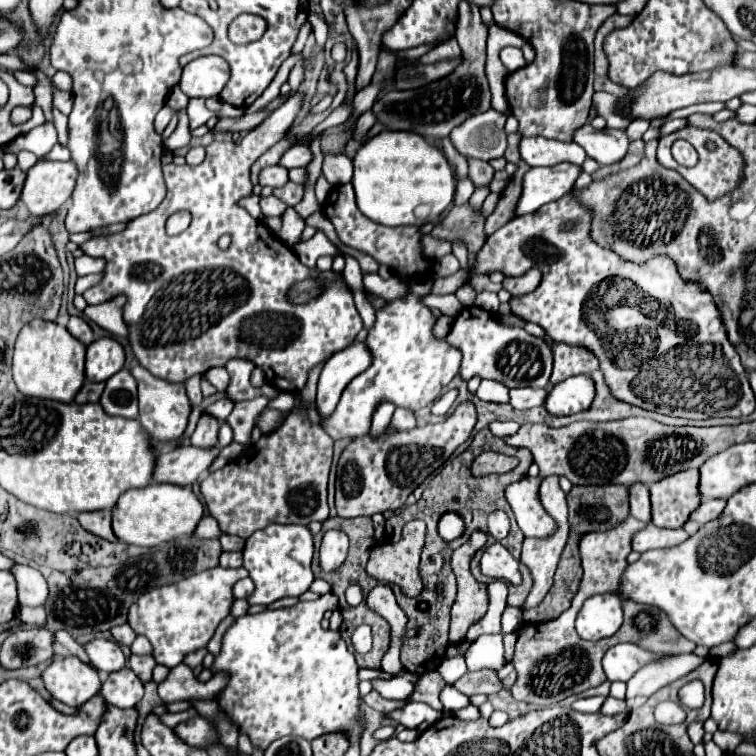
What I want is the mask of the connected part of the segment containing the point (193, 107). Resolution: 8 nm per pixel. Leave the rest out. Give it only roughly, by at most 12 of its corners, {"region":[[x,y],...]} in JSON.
{"region":[[193,98],[187,104],[189,130],[203,126],[213,112],[205,110],[205,100]]}

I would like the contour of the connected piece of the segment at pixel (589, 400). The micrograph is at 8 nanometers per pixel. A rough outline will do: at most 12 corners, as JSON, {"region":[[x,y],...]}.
{"region":[[575,376],[553,386],[545,408],[555,416],[587,410],[595,382]]}

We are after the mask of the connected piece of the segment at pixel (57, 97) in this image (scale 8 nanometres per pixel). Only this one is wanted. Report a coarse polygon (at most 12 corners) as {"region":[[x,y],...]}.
{"region":[[51,84],[53,106],[71,112],[71,94]]}

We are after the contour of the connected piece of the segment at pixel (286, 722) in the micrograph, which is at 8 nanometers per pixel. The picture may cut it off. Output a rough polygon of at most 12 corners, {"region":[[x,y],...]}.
{"region":[[338,597],[237,618],[221,710],[265,750],[361,736]]}

